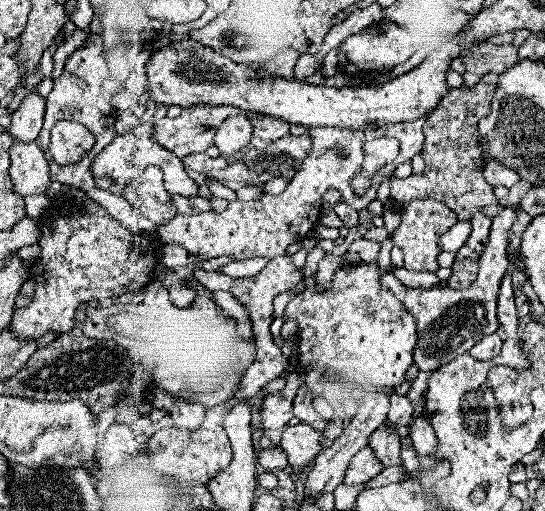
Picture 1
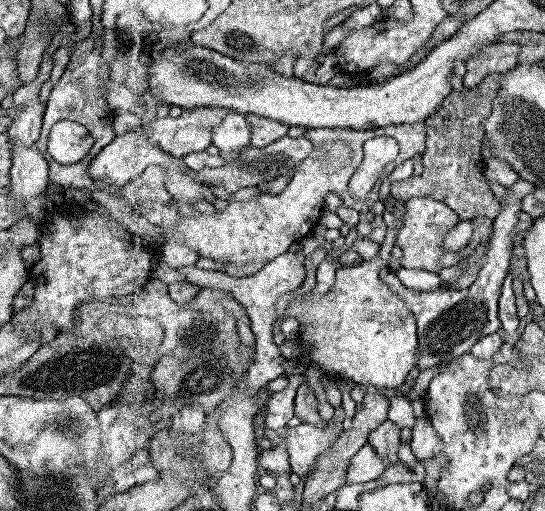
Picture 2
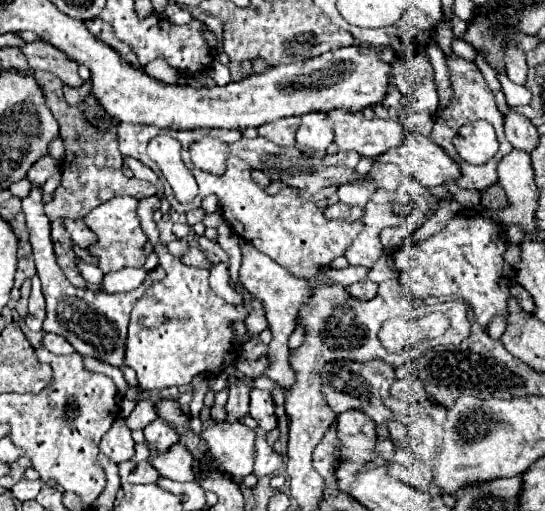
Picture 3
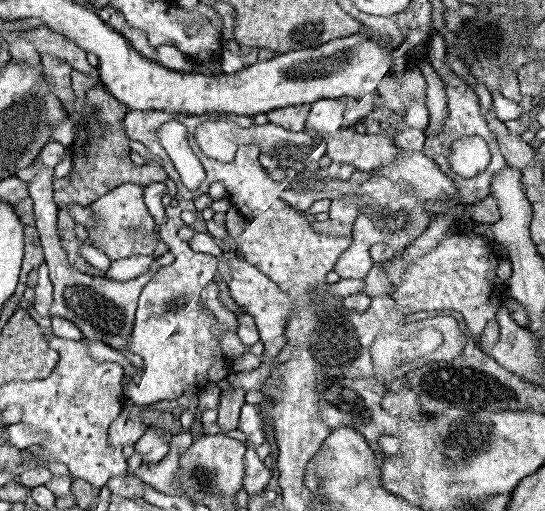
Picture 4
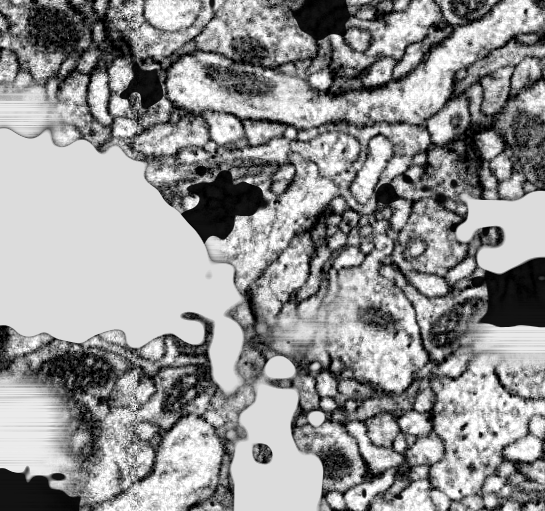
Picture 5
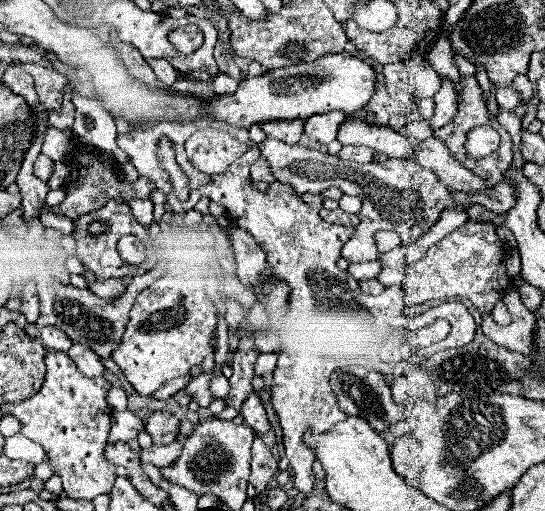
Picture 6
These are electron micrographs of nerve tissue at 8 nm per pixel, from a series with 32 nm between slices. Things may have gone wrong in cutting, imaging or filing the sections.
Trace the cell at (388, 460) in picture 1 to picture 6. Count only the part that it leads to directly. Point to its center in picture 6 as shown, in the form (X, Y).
(162, 427)

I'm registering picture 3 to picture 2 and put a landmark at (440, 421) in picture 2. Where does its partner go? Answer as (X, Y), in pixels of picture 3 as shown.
(104, 421)

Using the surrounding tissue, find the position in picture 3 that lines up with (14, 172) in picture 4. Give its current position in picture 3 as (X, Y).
(5, 186)

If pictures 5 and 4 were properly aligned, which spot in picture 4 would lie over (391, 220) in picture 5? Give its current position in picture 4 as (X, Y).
(162, 206)

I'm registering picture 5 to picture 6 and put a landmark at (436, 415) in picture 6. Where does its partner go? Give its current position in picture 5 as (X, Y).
(108, 415)

